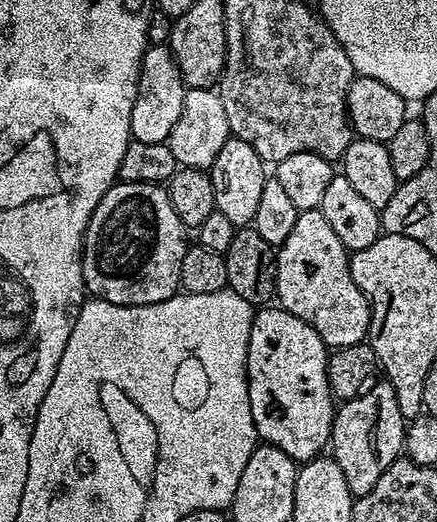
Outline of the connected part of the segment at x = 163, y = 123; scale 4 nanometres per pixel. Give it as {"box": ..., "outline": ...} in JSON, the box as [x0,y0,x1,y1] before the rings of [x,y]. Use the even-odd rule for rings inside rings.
{"box":[132,46,187,143],"outline":[[[148,46],[139,66],[137,97],[133,101],[132,140],[166,143],[169,133],[173,133],[173,125],[177,125],[177,117],[181,117],[181,105],[185,105],[187,89],[170,46]]]}

